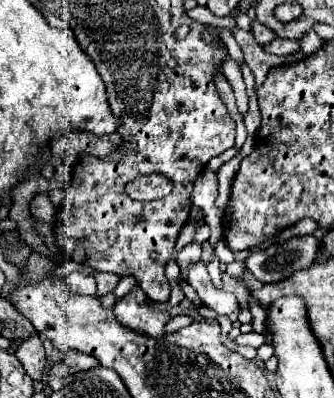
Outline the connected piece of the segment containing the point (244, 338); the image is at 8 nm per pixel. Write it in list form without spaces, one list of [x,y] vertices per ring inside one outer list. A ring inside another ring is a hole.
[[[250,331],[250,333],[240,333],[234,341],[236,341],[238,345],[250,345],[250,347],[258,349],[260,345],[264,345],[264,335]]]

